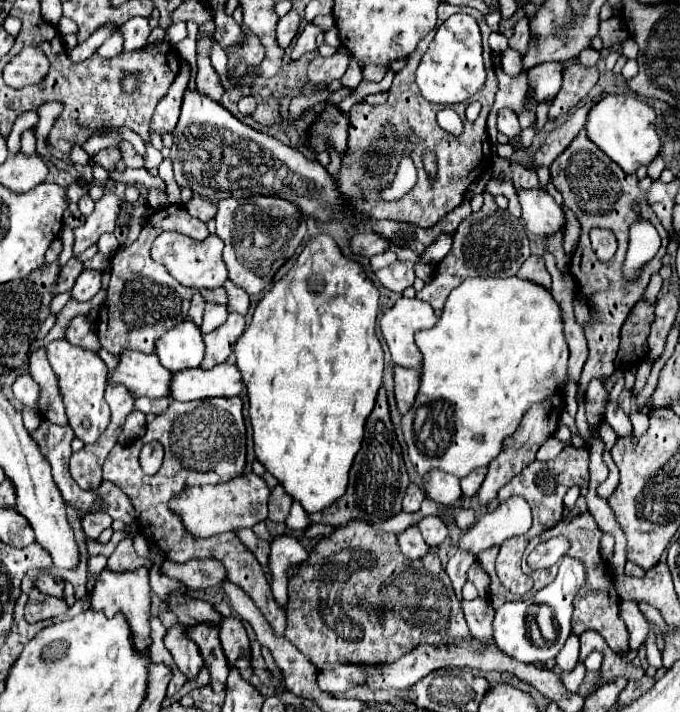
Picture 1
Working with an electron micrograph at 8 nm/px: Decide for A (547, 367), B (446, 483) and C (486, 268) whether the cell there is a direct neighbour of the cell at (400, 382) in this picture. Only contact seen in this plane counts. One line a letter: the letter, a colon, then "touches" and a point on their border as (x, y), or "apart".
A: touches (416, 394)
B: apart
C: apart

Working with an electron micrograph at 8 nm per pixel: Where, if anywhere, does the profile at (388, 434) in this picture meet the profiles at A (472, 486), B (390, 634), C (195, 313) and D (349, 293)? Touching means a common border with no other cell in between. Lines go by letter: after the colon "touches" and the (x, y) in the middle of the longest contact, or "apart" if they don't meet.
A: apart
B: touches (358, 519)
C: apart
D: touches (354, 458)

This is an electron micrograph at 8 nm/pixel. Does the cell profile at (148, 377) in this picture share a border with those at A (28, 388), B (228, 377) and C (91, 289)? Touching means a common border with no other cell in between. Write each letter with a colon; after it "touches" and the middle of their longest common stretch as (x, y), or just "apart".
A: apart
B: touches (169, 386)
C: apart

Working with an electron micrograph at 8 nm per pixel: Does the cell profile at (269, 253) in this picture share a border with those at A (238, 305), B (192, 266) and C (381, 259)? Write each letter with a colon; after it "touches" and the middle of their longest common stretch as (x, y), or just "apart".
A: touches (239, 286)
B: touches (222, 255)
C: apart

